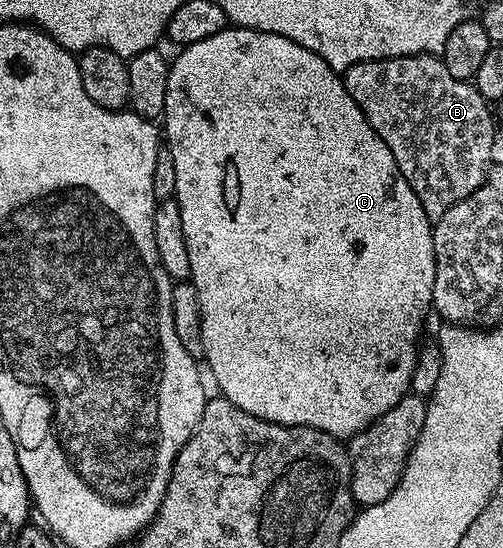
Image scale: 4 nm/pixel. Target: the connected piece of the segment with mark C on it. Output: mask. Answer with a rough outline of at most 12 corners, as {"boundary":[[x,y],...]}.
{"boundary":[[227,25],[166,131],[221,398],[410,391],[434,228],[312,49]]}

